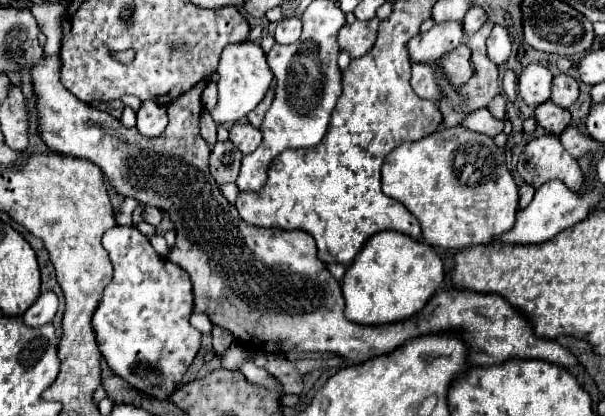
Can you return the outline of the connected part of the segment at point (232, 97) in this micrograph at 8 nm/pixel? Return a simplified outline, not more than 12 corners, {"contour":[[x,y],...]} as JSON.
{"contour":[[257,43],[227,45],[217,67],[215,123],[235,123],[273,73]]}

